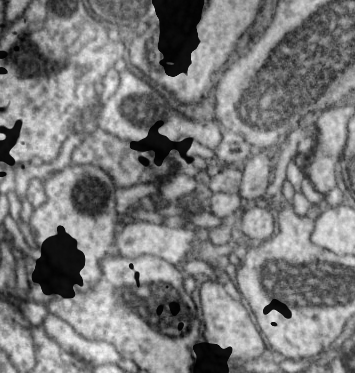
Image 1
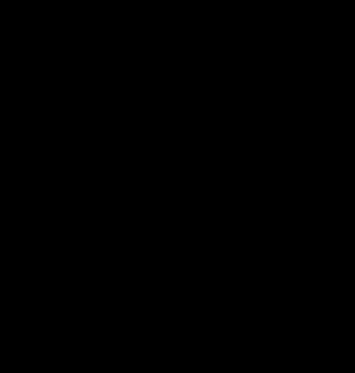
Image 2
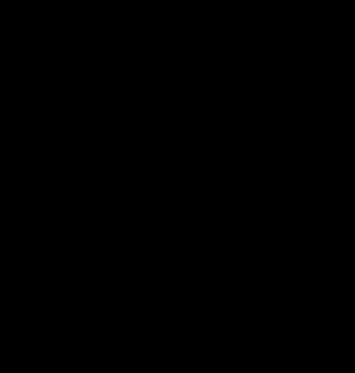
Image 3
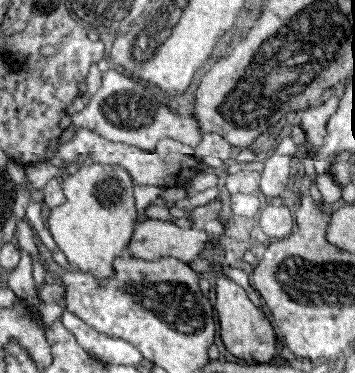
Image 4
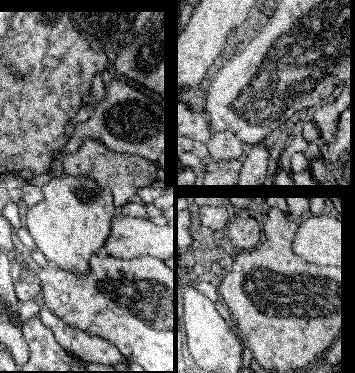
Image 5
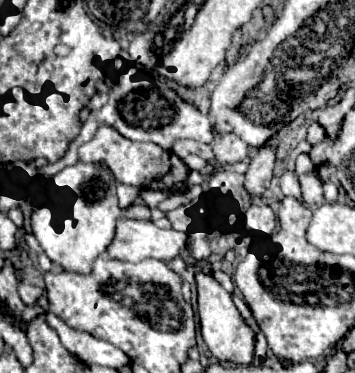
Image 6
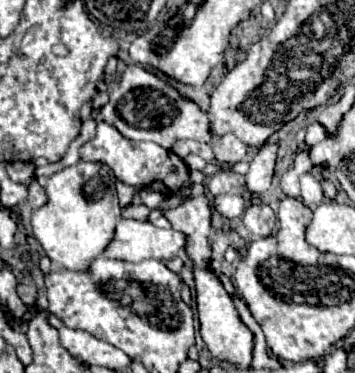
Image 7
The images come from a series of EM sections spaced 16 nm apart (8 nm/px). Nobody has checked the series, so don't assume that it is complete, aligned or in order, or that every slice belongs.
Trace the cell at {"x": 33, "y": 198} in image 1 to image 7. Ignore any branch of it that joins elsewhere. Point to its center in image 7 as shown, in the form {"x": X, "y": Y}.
{"x": 37, "y": 195}

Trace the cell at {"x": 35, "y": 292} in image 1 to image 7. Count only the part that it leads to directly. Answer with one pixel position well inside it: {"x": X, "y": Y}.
{"x": 28, "y": 295}

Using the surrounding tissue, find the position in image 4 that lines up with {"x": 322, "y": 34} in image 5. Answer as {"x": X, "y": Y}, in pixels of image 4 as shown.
{"x": 309, "y": 37}

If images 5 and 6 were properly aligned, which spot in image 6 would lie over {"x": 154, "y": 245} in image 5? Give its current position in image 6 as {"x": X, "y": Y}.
{"x": 159, "y": 248}

